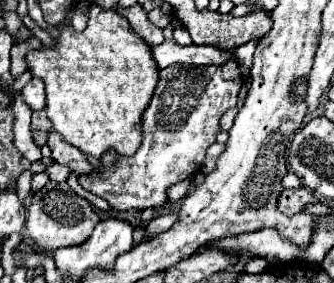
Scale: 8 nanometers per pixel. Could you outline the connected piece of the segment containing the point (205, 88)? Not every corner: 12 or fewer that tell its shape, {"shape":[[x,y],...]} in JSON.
{"shape":[[160,71],[132,157],[110,149],[80,185],[118,211],[164,205],[200,171],[242,77]]}

